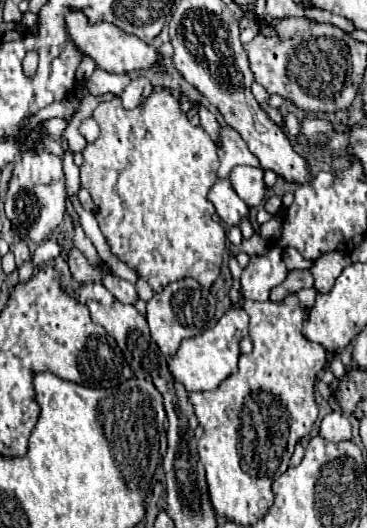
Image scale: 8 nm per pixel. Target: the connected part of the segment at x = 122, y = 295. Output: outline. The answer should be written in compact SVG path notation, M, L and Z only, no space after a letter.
M112 273L104 275L104 281L102 281L102 283L110 289L110 293L112 293L120 303L134 305L134 303L138 301L138 293L136 293L136 289L134 289L132 283L128 283L128 281L112 275Z

